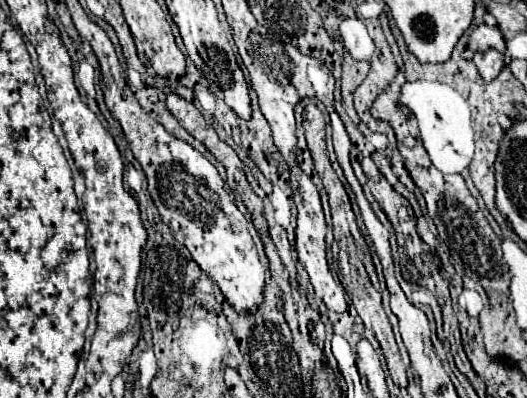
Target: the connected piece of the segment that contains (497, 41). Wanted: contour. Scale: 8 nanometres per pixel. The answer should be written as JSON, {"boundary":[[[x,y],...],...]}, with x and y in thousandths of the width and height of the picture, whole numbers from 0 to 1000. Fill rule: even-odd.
{"boundary":[[[907,63],[903,73],[896,73],[896,83],[888,93],[888,123],[922,128],[930,118],[945,123],[949,133],[960,128],[960,108],[956,108],[956,93],[953,93],[949,73],[930,68],[930,63]]]}

